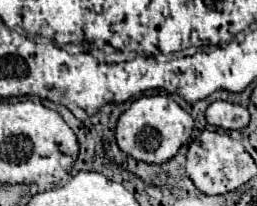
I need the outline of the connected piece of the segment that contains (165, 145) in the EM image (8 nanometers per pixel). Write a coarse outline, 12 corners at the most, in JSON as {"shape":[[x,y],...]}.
{"shape":[[142,96],[118,118],[122,152],[164,164],[190,140],[192,116]]}

